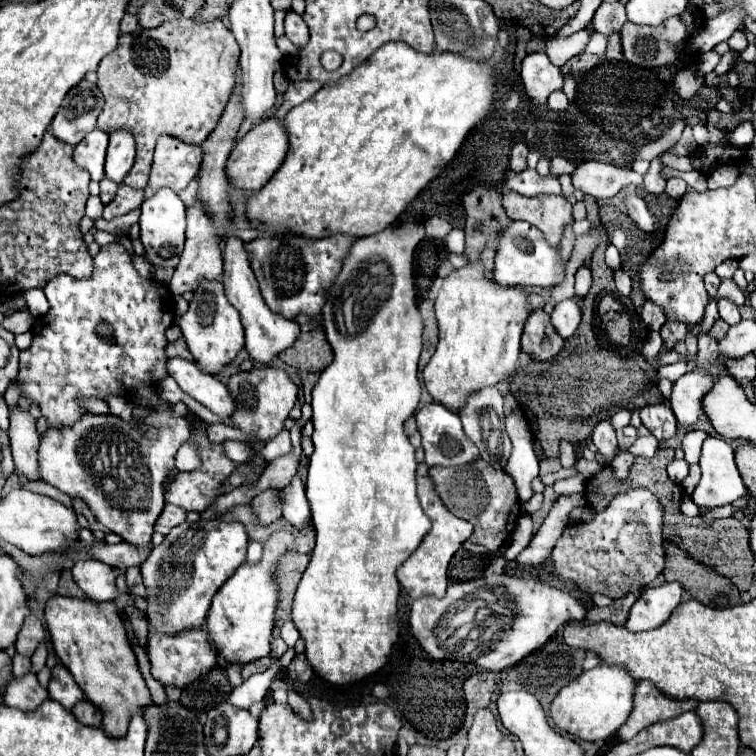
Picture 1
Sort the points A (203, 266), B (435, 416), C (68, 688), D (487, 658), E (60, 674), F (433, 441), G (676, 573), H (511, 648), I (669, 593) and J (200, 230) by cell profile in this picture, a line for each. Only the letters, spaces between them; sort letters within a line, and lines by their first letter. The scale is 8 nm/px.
A J
B F
C E
D H
G
I

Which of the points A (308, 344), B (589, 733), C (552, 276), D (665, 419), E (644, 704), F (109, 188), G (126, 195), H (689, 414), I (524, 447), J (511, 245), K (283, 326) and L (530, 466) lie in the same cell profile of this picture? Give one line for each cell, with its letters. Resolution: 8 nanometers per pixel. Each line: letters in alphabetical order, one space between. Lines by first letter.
A
B
C J
D
E
F
G
H
I L
K

